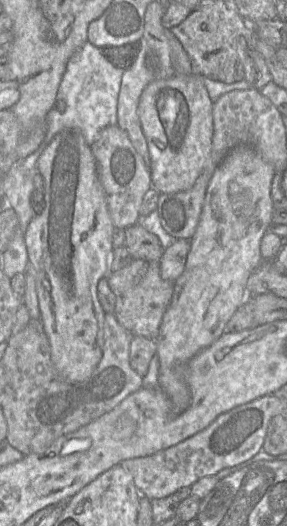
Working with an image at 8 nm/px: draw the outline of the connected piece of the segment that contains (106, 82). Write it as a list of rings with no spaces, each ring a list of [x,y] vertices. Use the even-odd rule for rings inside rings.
[[[87,41],[67,63],[66,71],[58,88],[56,103],[46,118],[46,136],[41,146],[24,160],[22,169],[35,174],[38,159],[47,144],[59,132],[77,129],[91,146],[103,129],[117,125],[117,105],[124,70],[115,66],[106,54],[108,49],[100,49]]]

